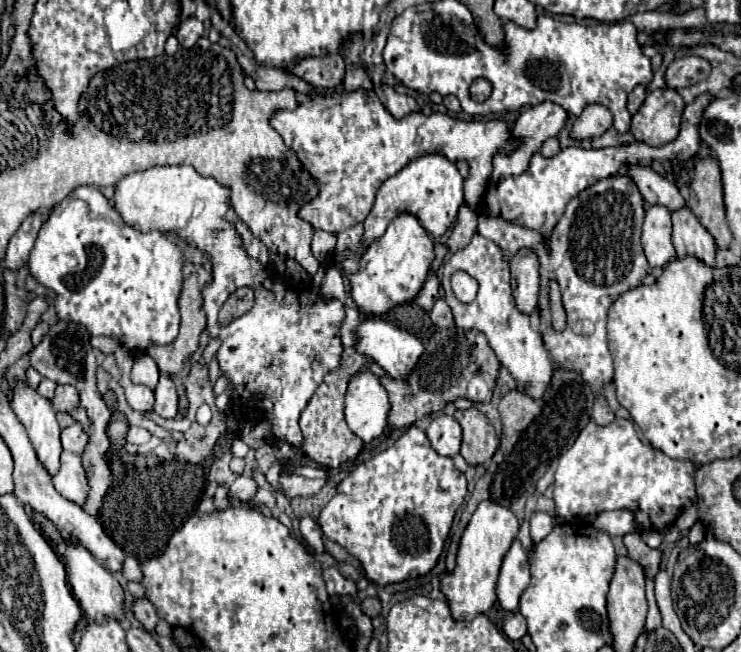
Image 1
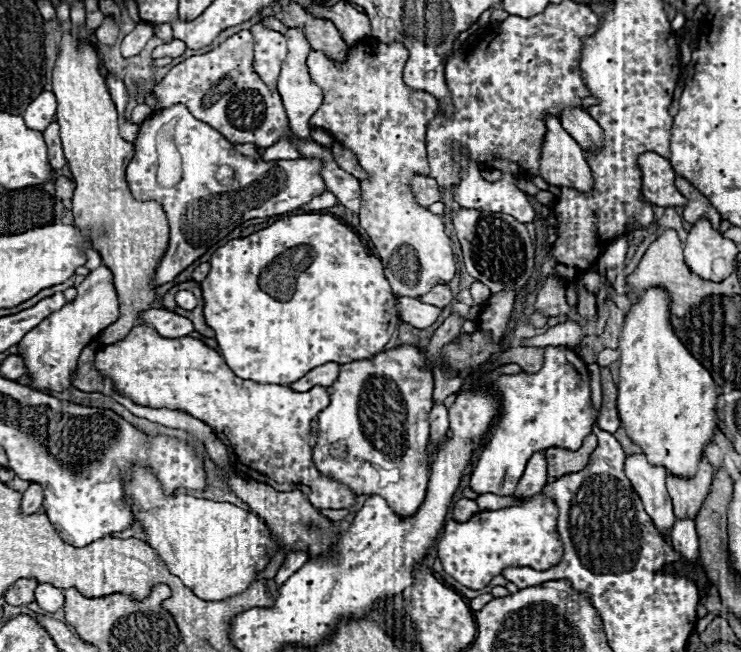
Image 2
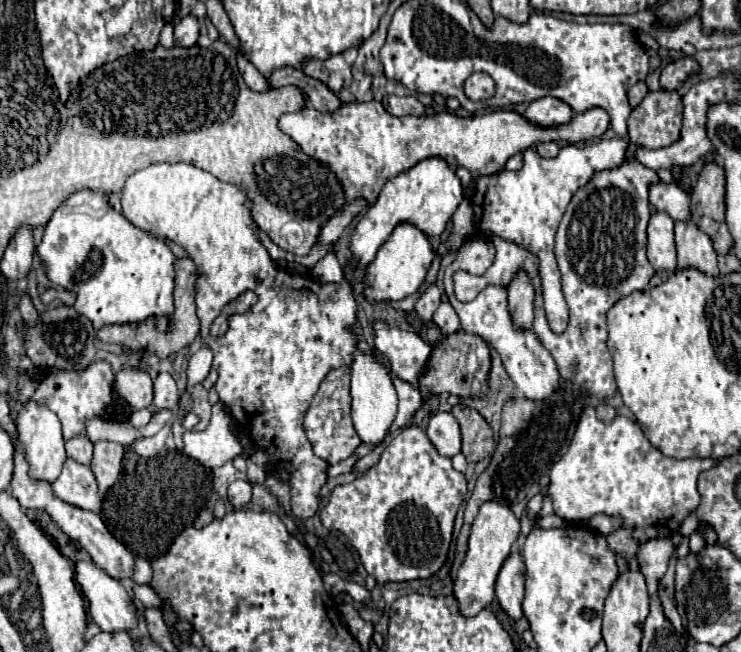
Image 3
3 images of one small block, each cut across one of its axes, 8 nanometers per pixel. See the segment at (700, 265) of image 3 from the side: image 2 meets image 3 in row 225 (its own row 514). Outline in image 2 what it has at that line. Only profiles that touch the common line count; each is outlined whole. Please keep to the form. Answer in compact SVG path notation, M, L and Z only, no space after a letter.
M706 458L700 460L698 472L690 478L674 476L674 474L666 476L666 486L672 496L676 518L696 518L696 514L710 490L712 478L714 478L714 468L710 466L710 462Z

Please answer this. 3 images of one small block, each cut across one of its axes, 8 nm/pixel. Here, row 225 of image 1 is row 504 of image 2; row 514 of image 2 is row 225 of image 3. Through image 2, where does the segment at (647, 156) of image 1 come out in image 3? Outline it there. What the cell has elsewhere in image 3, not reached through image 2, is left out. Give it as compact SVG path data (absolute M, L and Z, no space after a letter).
M622 138L600 140L590 146L562 146L556 158L540 158L534 148L522 152L524 162L520 170L500 170L488 176L478 176L474 182L474 194L470 198L474 210L474 236L488 240L490 236L500 236L520 248L528 250L538 258L538 272L542 280L542 298L548 324L554 332L564 332L568 326L568 306L560 290L560 270L554 258L554 234L560 218L574 196L574 192L592 178L594 172L616 168L626 160L628 146Z

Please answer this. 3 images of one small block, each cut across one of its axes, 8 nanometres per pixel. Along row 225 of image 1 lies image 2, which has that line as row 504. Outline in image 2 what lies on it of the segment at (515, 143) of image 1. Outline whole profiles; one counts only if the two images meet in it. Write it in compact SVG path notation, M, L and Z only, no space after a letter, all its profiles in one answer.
M136 326L132 332L116 344L104 346L96 354L96 368L108 376L116 390L136 404L148 404L154 408L170 408L170 410L184 410L190 416L202 420L212 430L222 444L228 446L230 462L236 472L242 472L256 482L264 482L278 492L292 492L300 490L306 500L320 510L340 510L350 508L356 504L356 494L342 482L320 476L312 462L312 448L316 444L316 428L318 428L318 414L330 404L330 396L324 386L314 386L308 392L296 392L288 386L280 384L256 384L252 380L242 380L232 374L224 358L198 338L162 338L150 326Z

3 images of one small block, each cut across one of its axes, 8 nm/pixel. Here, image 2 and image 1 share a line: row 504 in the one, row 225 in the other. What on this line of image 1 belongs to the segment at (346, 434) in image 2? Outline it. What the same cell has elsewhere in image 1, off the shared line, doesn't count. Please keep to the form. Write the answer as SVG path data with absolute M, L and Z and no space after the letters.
M398 214L386 228L386 234L378 238L360 258L354 258L348 252L344 256L346 260L342 266L350 276L354 302L362 312L380 314L388 312L392 306L412 300L420 292L434 260L434 244L412 214Z

